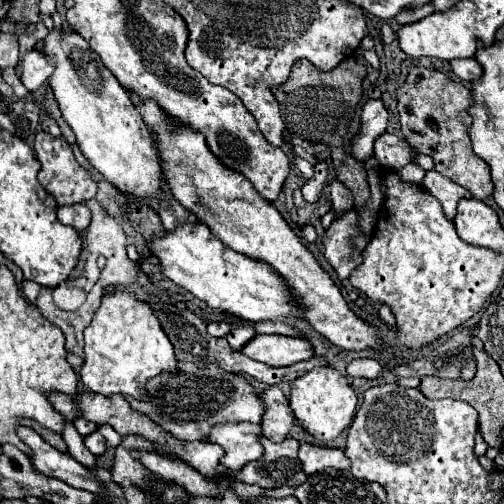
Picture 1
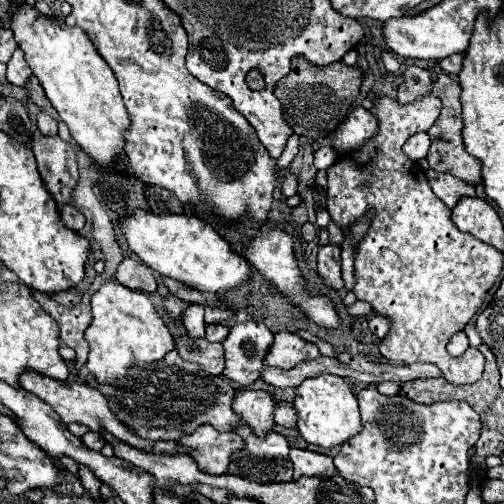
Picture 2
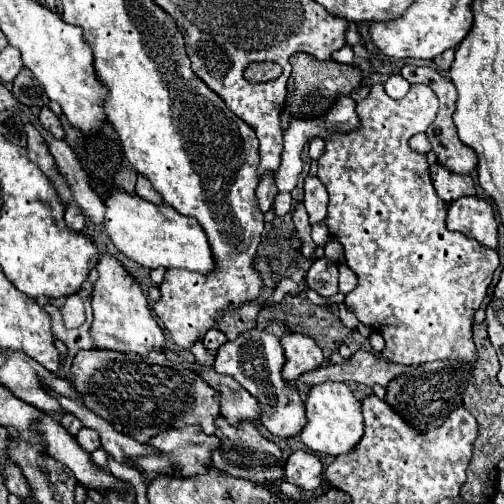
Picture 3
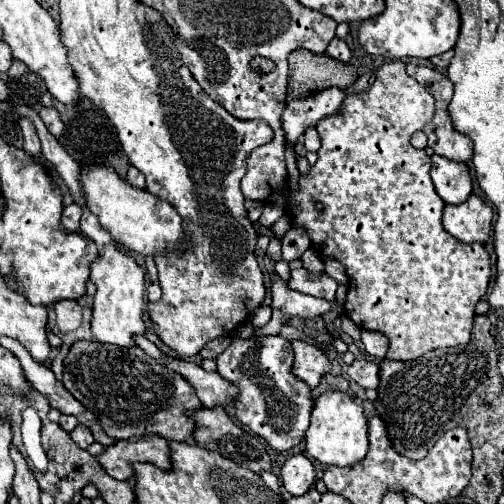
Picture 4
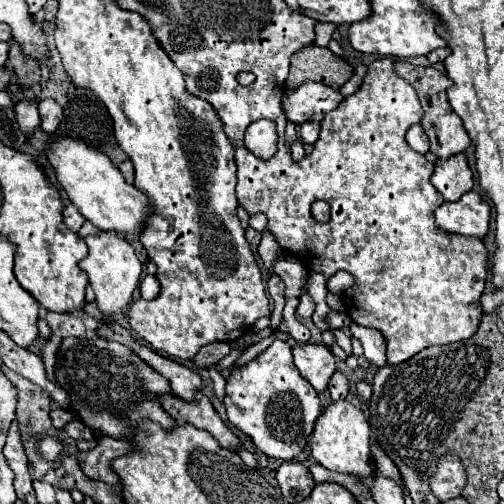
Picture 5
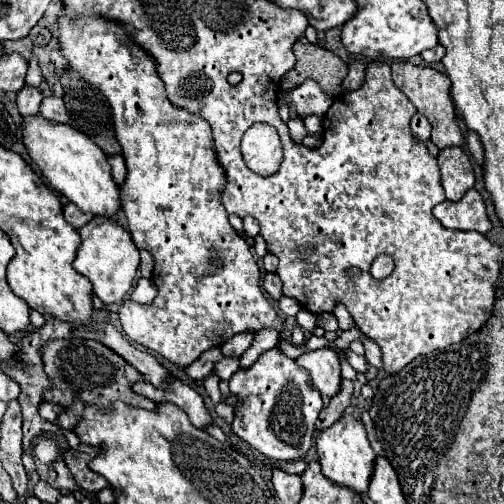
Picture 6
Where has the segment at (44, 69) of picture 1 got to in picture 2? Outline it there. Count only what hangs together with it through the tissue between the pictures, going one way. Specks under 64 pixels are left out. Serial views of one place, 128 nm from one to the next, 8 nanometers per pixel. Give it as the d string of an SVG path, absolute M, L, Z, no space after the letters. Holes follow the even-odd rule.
M16 50L10 58L10 62L6 64L6 80L14 86L24 86L26 80L32 76L32 70L30 66L26 64L22 50Z

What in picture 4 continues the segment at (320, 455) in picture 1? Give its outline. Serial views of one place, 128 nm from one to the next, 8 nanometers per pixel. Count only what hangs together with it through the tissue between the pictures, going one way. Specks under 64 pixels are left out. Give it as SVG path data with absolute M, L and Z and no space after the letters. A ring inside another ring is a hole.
M302 454L290 456L284 462L280 476L282 476L282 486L292 496L306 494L316 482L316 472L314 472L312 462L306 456L302 456Z

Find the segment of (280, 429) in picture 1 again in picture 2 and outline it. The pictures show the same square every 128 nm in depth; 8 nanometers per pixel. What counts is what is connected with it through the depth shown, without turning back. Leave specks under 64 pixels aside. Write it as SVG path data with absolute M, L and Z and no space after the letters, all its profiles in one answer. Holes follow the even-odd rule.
M238 388L236 400L232 400L232 408L244 420L244 424L254 430L256 436L264 438L266 432L274 426L274 402L274 394L264 390Z

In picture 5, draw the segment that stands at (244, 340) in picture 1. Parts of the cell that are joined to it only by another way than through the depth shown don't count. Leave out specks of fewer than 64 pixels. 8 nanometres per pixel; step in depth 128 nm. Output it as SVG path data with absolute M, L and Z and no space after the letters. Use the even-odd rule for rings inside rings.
M274 340L266 352L230 374L224 406L228 420L240 432L250 436L260 452L282 460L294 460L304 450L316 418L322 412L316 390L300 376L292 362L290 344L282 340Z

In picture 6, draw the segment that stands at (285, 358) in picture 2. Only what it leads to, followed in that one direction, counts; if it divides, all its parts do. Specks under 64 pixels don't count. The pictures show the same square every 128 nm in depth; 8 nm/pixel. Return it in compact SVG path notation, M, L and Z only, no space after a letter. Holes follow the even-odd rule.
M320 348L296 358L298 366L310 372L310 378L320 394L336 396L340 392L340 358L332 348Z

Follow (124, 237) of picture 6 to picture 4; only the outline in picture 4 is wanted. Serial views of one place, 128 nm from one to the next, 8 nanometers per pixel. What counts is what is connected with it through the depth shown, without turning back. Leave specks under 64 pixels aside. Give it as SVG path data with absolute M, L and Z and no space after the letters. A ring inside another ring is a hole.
M84 206L82 222L80 222L80 232L94 240L98 248L98 260L90 264L90 280L96 284L96 294L94 294L94 312L92 312L92 332L98 342L104 344L116 344L116 346L136 346L132 336L134 334L144 334L144 288L146 288L146 278L144 270L138 266L138 262L120 250L116 240L108 236L108 232L102 230L98 218Z

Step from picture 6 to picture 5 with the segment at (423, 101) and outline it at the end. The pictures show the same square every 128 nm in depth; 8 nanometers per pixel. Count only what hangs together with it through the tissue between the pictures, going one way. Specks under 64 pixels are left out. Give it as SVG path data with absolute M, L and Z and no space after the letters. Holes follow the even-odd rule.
M396 60L394 62L394 72L400 78L404 78L408 84L412 84L412 88L418 92L418 100L420 100L422 110L424 110L422 128L428 134L430 144L432 144L430 152L436 158L448 158L448 156L454 156L458 152L464 152L470 146L470 136L466 134L466 128L462 126L460 116L450 108L448 98L446 98L446 90L448 90L448 86L452 86L452 80L446 74L442 74L440 70L432 68L432 66L428 66L428 68L412 66L406 60Z

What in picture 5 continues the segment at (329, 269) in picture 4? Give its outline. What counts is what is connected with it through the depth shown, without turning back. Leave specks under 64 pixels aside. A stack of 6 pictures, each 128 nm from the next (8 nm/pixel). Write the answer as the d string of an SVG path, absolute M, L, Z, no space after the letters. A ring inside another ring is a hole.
M336 272L330 280L328 280L328 290L332 294L342 294L346 288L350 288L354 284L354 276L350 272Z

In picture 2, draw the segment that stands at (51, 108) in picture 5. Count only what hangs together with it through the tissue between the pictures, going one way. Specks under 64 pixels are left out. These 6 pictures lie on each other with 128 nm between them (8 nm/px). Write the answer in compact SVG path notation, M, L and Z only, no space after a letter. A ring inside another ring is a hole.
M40 112L38 114L38 130L46 136L56 136L58 134L58 126L56 126L56 120L52 116L48 116L46 112Z

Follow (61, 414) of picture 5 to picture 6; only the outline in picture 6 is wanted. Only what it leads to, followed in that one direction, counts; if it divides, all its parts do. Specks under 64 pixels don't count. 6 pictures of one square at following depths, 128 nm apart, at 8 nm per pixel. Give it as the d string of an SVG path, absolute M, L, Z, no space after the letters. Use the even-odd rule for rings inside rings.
M40 402L40 406L38 406L38 414L44 418L44 420L48 420L48 422L56 422L56 418L58 418L58 414L60 414L60 406L58 404L52 404L52 402Z

